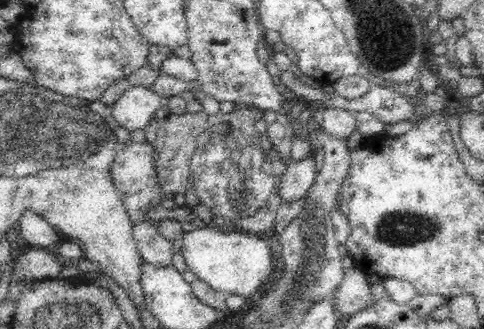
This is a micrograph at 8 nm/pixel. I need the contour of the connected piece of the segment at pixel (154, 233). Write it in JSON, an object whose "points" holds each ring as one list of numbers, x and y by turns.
{"points":[[146,222,133,224,133,238,144,262,172,267,172,242,160,234,157,227]]}

